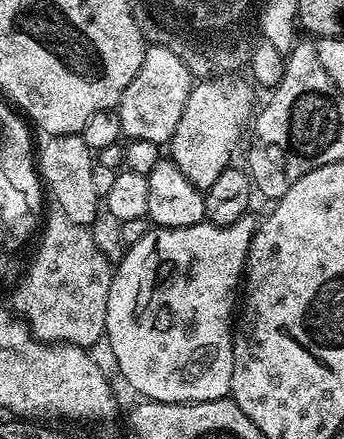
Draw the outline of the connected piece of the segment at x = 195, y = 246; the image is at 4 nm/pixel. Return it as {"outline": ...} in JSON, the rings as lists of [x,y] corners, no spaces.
{"outline":[[[248,214],[228,228],[218,228],[215,224],[194,224],[184,228],[156,228],[149,230],[149,238],[159,238],[161,254],[169,264],[177,266],[177,274],[185,274],[185,290],[167,290],[163,294],[161,316],[165,322],[159,322],[155,316],[149,320],[143,318],[135,324],[131,310],[123,302],[119,304],[119,284],[123,274],[113,274],[109,286],[109,306],[107,307],[107,330],[105,338],[117,354],[118,375],[124,376],[137,391],[140,397],[160,404],[200,404],[210,400],[224,399],[231,391],[233,378],[233,313],[237,308],[235,291],[240,291],[241,281],[247,266],[247,251],[251,239],[255,236],[257,220]]]}

